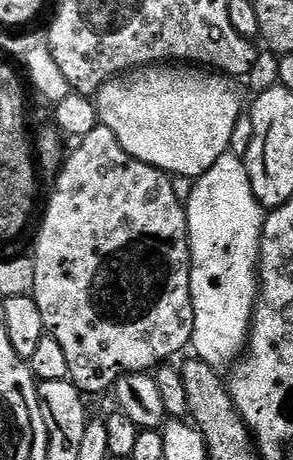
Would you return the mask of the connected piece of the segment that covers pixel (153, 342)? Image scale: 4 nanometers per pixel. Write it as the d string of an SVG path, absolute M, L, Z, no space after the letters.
M98 126L83 138L83 146L74 153L64 157L65 165L53 184L53 193L49 196L49 205L45 208L45 217L41 220L41 229L37 232L37 241L33 244L31 259L35 266L35 286L33 301L39 306L39 314L43 314L43 326L46 333L59 342L63 354L67 358L69 379L83 394L89 392L105 392L116 385L120 376L129 372L149 372L166 362L172 361L172 356L188 349L193 342L195 330L195 310L191 298L191 254L189 253L189 227L185 204L177 197L177 188L172 184L166 173L160 168L151 166L123 150L119 138L110 128Z

